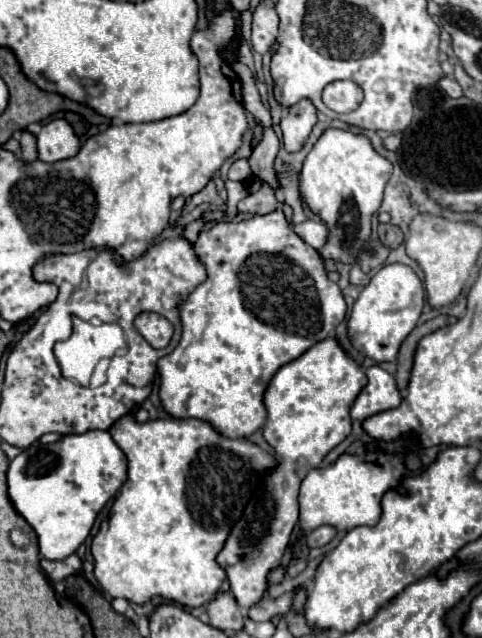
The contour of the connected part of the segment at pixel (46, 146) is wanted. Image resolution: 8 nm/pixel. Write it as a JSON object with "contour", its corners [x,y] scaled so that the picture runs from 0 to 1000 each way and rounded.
{"contour":[[[135,185],[106,188],[77,210],[77,235],[89,254],[151,248],[164,238],[164,216]]]}

